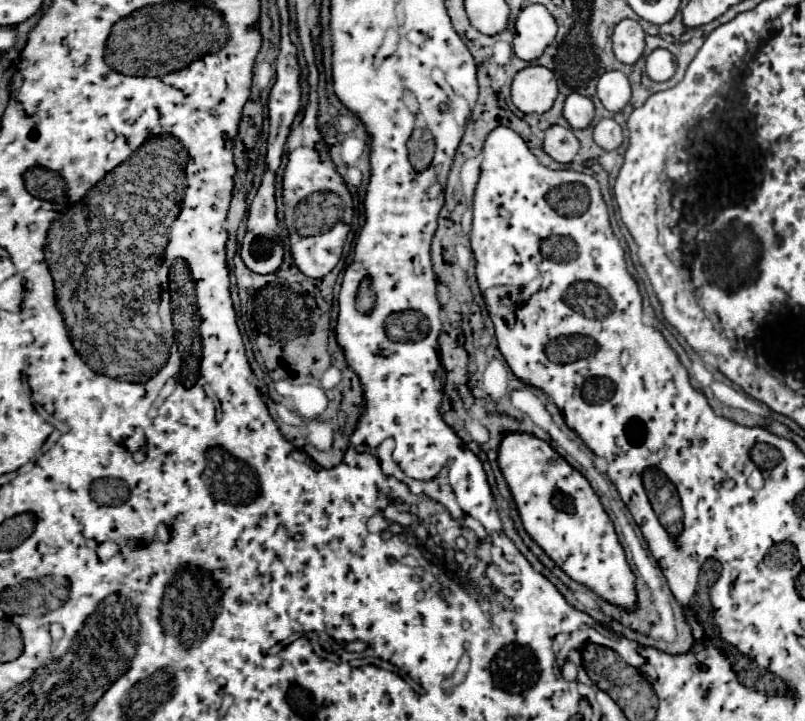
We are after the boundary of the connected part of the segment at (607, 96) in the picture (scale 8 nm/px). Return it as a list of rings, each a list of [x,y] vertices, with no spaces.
[[[621,71],[603,73],[597,83],[597,97],[605,109],[619,113],[631,97],[631,87],[629,87],[627,75]]]

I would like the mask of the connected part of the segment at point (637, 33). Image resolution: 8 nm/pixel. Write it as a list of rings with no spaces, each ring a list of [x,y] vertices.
[[[623,19],[621,23],[617,23],[611,39],[613,39],[615,57],[621,63],[633,65],[643,55],[645,33],[643,33],[643,29],[641,29],[641,25],[637,21]]]

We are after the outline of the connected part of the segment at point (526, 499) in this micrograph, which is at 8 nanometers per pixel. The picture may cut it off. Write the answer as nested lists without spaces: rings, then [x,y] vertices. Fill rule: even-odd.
[[[509,433],[499,447],[499,467],[513,493],[525,531],[577,583],[613,605],[635,609],[635,575],[617,541],[611,519],[589,481],[545,441]]]

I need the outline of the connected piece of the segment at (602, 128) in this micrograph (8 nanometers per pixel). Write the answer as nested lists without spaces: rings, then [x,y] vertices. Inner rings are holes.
[[[601,119],[595,127],[593,127],[593,139],[599,147],[611,151],[617,149],[623,143],[623,131],[621,125],[613,119]]]

